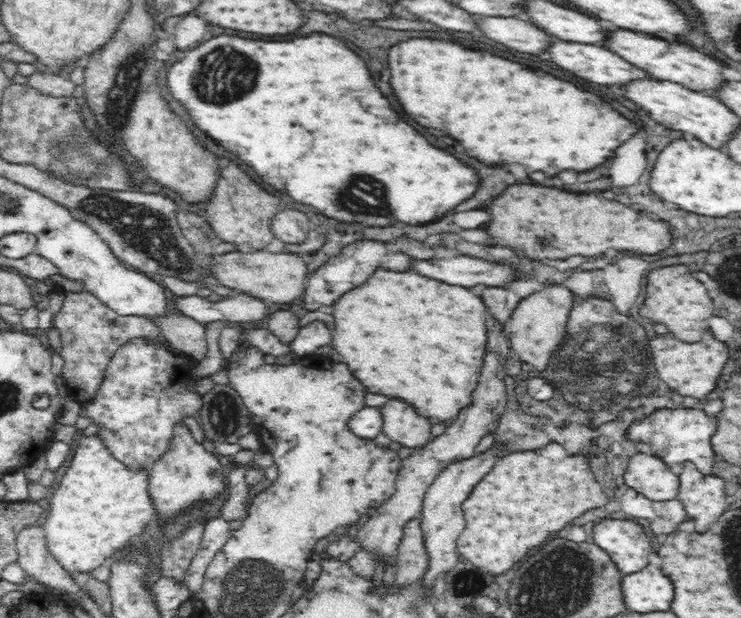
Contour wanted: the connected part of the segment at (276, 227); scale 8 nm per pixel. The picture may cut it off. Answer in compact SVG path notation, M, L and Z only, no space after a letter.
M282 209L271 221L271 227L272 233L285 244L302 244L313 225L303 212Z

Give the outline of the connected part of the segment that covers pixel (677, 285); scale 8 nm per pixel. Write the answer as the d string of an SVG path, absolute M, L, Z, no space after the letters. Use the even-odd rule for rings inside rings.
M668 266L648 274L646 300L644 300L644 306L640 308L640 314L644 318L650 318L656 324L664 324L674 334L674 338L682 342L698 342L702 340L702 334L708 330L706 320L712 318L714 304L704 284L694 280L686 266Z

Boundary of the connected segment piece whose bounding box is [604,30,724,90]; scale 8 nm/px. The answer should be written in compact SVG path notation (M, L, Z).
M614 30L608 34L608 40L604 42L604 46L610 52L618 54L622 60L634 64L636 68L648 72L652 78L658 78L658 80L676 82L676 84L682 84L692 90L708 90L708 88L712 88L712 84L724 84L724 78L720 74L722 66L714 58L710 58L702 52L696 52L684 44L670 44L662 38L628 32L628 30Z

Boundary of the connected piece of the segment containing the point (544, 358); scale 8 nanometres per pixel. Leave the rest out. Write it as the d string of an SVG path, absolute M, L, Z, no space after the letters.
M557 284L523 298L503 327L509 337L512 355L523 364L532 364L534 369L543 371L551 361L556 348L564 340L568 315L571 314L575 297L571 290Z

